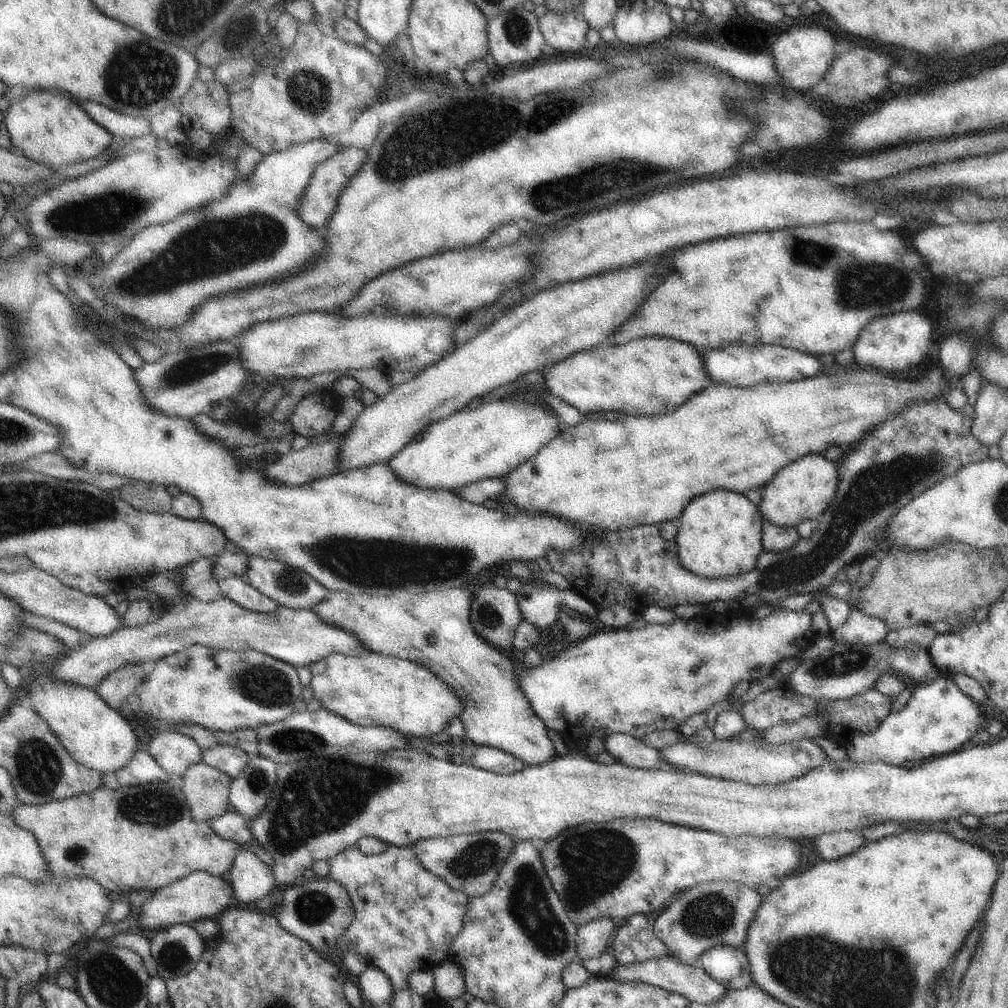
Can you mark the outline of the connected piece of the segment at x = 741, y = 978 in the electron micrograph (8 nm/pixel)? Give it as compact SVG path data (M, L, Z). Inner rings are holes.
M730 945L715 946L712 950L702 953L697 965L726 990L744 990L755 984L748 958L740 948Z

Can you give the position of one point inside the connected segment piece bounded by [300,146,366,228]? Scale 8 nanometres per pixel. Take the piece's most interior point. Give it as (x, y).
(331, 176)

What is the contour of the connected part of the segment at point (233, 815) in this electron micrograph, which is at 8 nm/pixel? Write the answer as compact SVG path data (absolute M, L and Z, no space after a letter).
M231 809L211 822L211 827L220 838L234 841L242 846L248 846L253 841L250 825L251 821L248 818Z

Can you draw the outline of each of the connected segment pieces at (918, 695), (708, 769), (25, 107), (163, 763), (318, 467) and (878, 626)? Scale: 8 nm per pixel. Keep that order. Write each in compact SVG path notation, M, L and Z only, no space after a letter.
M938 677L931 682L923 682L912 693L911 698L904 708L880 723L880 726L872 734L854 735L846 749L846 755L850 762L875 763L884 762L890 766L903 767L904 762L924 762L937 756L952 754L960 751L974 735L978 734L981 727L987 727L989 719L982 714L982 706L976 704L970 696L966 696L954 681Z
M717 739L708 746L698 746L691 742L677 742L660 752L662 758L674 766L679 773L696 773L707 777L720 777L752 785L779 784L796 780L814 768L820 768L830 760L824 750L814 744L814 740L802 739L788 744L762 744L761 742L736 742Z
M34 90L7 108L4 122L14 149L36 164L48 166L55 173L61 166L97 158L113 140L103 126L94 122L77 100L50 90Z
M159 731L148 744L148 752L166 774L179 780L190 766L202 761L203 750L189 736L172 731Z
M336 434L325 444L309 444L299 451L290 450L268 464L262 474L268 482L288 488L300 488L309 482L337 474L342 438L344 435Z
M856 607L849 612L840 630L830 635L836 644L874 646L884 641L889 632L886 622L878 617L868 616Z

